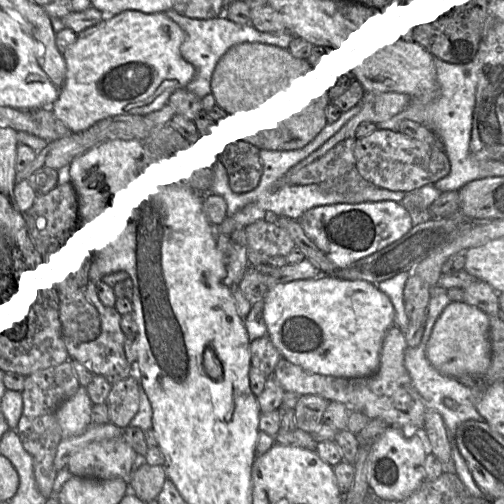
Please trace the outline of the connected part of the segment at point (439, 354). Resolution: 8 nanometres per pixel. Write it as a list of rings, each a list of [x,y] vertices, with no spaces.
[[[452,301],[436,320],[426,345],[431,365],[441,374],[457,378],[462,375],[480,375],[492,362],[490,318],[476,306]]]

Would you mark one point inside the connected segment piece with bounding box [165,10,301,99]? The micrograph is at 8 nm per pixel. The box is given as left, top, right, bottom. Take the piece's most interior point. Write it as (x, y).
(206, 41)

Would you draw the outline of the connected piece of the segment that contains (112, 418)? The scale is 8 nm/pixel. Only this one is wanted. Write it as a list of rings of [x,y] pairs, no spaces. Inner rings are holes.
[[[129,376],[113,383],[105,405],[109,422],[121,429],[128,427],[139,409],[139,382]]]

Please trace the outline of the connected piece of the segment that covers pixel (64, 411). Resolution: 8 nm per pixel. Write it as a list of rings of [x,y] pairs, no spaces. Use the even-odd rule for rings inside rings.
[[[82,386],[72,397],[61,404],[56,417],[62,438],[81,434],[85,430],[91,423],[91,407],[92,401]]]

